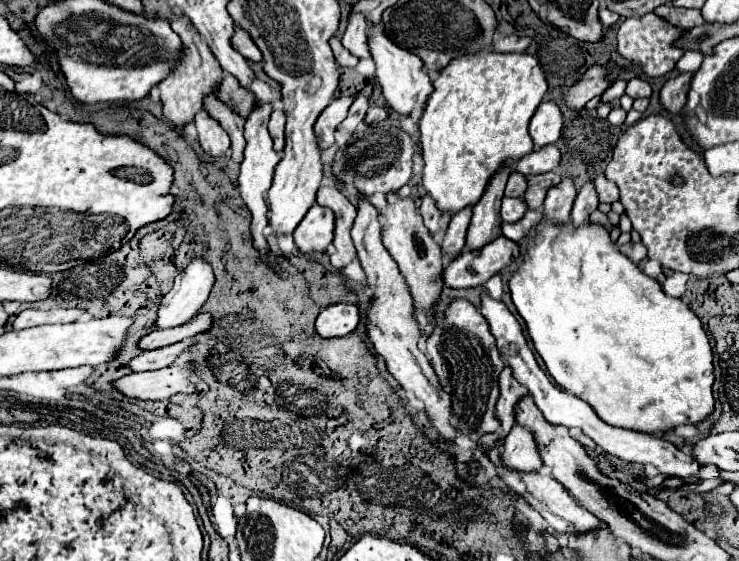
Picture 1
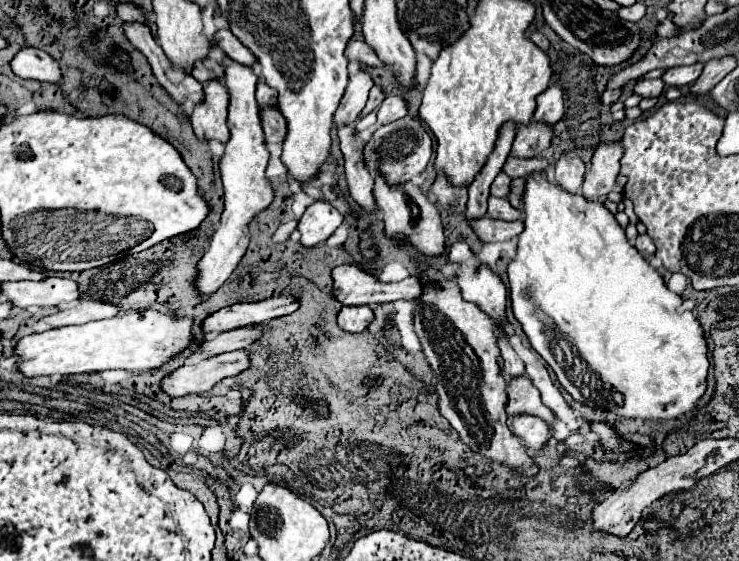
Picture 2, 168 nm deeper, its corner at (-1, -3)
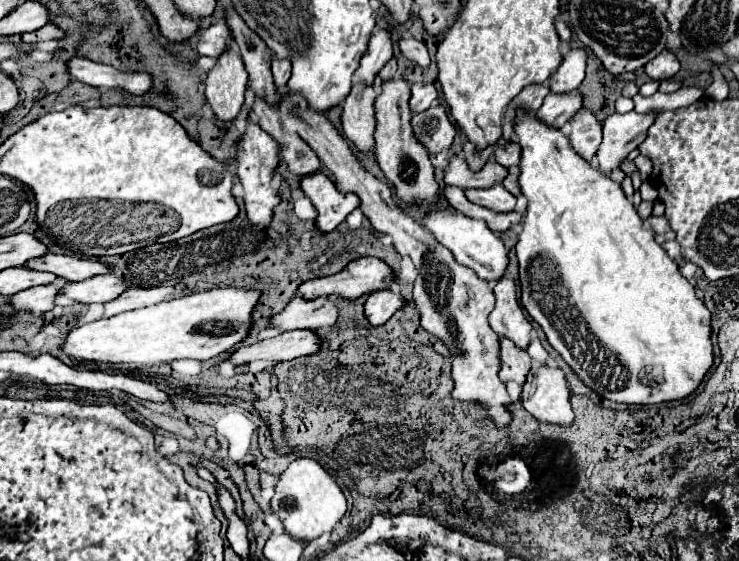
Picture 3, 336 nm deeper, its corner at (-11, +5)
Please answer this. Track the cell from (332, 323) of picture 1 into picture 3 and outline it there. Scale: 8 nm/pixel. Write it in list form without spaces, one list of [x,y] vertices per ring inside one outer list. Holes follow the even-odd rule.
[[[377,290],[365,302],[365,314],[371,324],[385,324],[397,310],[401,310],[407,300],[401,294],[393,294],[391,290]]]

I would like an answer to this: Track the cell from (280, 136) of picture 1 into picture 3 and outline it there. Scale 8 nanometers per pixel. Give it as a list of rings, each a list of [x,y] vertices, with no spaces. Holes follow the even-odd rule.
[[[229,6],[225,10],[225,22],[233,34],[233,40],[239,46],[239,54],[245,62],[247,72],[249,72],[249,84],[251,84],[253,92],[257,96],[265,98],[267,102],[277,104],[281,100],[281,96],[277,94],[277,86],[273,84],[273,74],[271,74],[273,52],[259,38],[259,34],[255,34],[243,22],[243,18],[233,10],[233,6]]]

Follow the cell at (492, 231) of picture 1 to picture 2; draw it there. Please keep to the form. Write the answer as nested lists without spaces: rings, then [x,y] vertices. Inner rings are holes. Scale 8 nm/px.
[[[531,122],[529,126],[519,126],[509,156],[533,158],[551,146],[551,134],[553,130],[549,130],[549,126],[533,126]]]

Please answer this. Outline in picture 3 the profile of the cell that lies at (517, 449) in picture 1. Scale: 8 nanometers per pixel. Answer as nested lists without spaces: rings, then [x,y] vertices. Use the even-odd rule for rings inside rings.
[[[533,366],[523,384],[523,408],[537,420],[549,424],[571,424],[573,410],[569,402],[569,388],[561,368]]]

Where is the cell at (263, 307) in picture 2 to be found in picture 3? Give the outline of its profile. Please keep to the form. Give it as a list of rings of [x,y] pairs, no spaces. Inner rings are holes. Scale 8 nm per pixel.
[[[365,256],[351,262],[335,276],[325,276],[301,284],[297,294],[339,294],[343,298],[357,298],[361,294],[387,288],[385,278],[393,278],[393,270],[385,262]]]

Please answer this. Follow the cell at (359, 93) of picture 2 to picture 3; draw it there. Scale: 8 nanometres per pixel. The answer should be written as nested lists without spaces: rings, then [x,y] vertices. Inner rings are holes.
[[[377,28],[369,38],[369,50],[361,58],[361,66],[355,76],[361,82],[373,82],[375,74],[391,60],[393,56],[393,38],[389,28]]]

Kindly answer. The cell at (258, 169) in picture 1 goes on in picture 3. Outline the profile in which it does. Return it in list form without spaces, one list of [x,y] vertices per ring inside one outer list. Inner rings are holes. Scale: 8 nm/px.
[[[273,58],[273,78],[275,78],[275,86],[283,88],[287,86],[289,78],[291,78],[291,60],[287,58]]]

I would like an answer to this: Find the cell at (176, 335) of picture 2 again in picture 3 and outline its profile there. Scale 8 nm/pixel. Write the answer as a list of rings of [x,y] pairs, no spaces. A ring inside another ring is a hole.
[[[213,288],[207,292],[195,292],[183,298],[175,298],[171,302],[159,302],[155,306],[147,306],[141,310],[123,312],[111,318],[101,318],[91,324],[81,324],[69,332],[65,338],[63,350],[69,358],[89,360],[89,362],[111,362],[111,364],[165,364],[179,358],[195,358],[195,360],[209,360],[217,358],[219,354],[229,352],[235,344],[243,342],[251,330],[251,314],[261,298],[259,288]]]

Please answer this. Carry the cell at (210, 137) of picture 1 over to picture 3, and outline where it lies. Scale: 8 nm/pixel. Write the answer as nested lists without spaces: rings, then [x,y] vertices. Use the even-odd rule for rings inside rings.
[[[227,48],[207,72],[205,96],[219,120],[233,120],[243,104],[247,70],[235,48]]]

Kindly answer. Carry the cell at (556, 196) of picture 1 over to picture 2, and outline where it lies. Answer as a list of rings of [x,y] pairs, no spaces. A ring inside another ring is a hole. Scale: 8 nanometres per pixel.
[[[563,154],[555,164],[555,184],[563,190],[569,190],[569,194],[579,194],[579,188],[583,184],[585,164],[575,154]]]

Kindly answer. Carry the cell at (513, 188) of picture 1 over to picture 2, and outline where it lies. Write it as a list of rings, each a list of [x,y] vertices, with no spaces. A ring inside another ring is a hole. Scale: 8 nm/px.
[[[499,172],[499,176],[491,184],[491,194],[497,198],[507,198],[511,192],[511,178],[505,172]]]

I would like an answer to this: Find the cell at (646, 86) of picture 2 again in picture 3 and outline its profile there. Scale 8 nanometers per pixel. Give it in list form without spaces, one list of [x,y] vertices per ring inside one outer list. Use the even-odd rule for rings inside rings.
[[[663,50],[659,56],[655,56],[645,64],[645,74],[651,80],[669,80],[677,72],[679,72],[679,60],[669,50]]]

